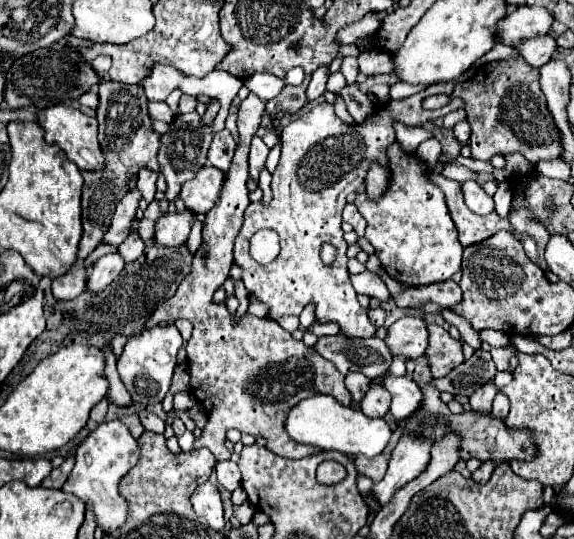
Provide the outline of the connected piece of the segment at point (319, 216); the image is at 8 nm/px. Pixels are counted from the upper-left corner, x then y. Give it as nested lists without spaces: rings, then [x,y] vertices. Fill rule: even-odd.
[[[455,83],[431,85],[425,91],[411,95],[403,101],[387,101],[375,109],[371,121],[363,125],[345,125],[333,111],[333,105],[319,103],[301,119],[291,121],[281,133],[281,161],[273,173],[271,191],[273,199],[265,205],[262,201],[251,202],[245,209],[243,227],[235,239],[233,247],[233,265],[243,269],[243,283],[249,293],[257,295],[263,303],[271,307],[269,317],[281,315],[299,315],[303,307],[313,301],[317,305],[317,321],[329,323],[335,321],[341,327],[341,333],[349,339],[353,337],[373,337],[375,325],[369,325],[367,309],[357,301],[357,293],[349,283],[347,271],[347,243],[341,231],[341,209],[349,193],[357,193],[363,187],[365,173],[373,159],[387,169],[385,149],[395,141],[393,121],[405,125],[423,125],[429,119],[447,115],[453,109],[463,107],[461,99],[451,99],[445,107],[437,111],[427,111],[421,107],[425,97],[431,95],[451,95]],[[259,229],[273,229],[279,235],[281,253],[269,265],[259,265],[249,255],[249,239]],[[331,243],[337,249],[337,257],[331,265],[321,261],[321,247]]]

